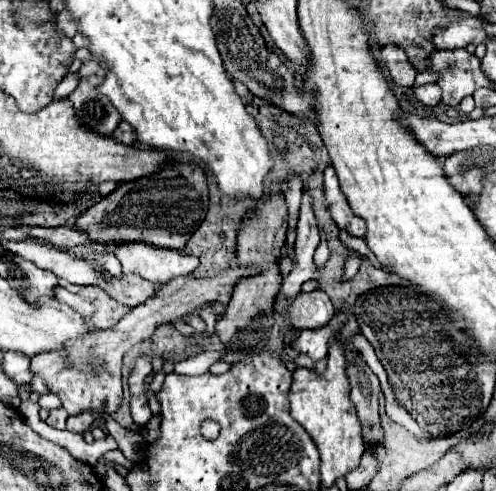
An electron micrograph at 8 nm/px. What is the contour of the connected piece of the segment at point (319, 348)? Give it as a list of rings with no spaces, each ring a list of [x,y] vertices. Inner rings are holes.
[[[338,311],[328,325],[324,325],[322,329],[306,329],[300,333],[300,337],[294,343],[294,349],[298,349],[300,353],[310,353],[312,361],[320,361],[328,355],[328,339],[332,335],[336,335],[342,325],[346,323],[348,315],[344,311]]]

